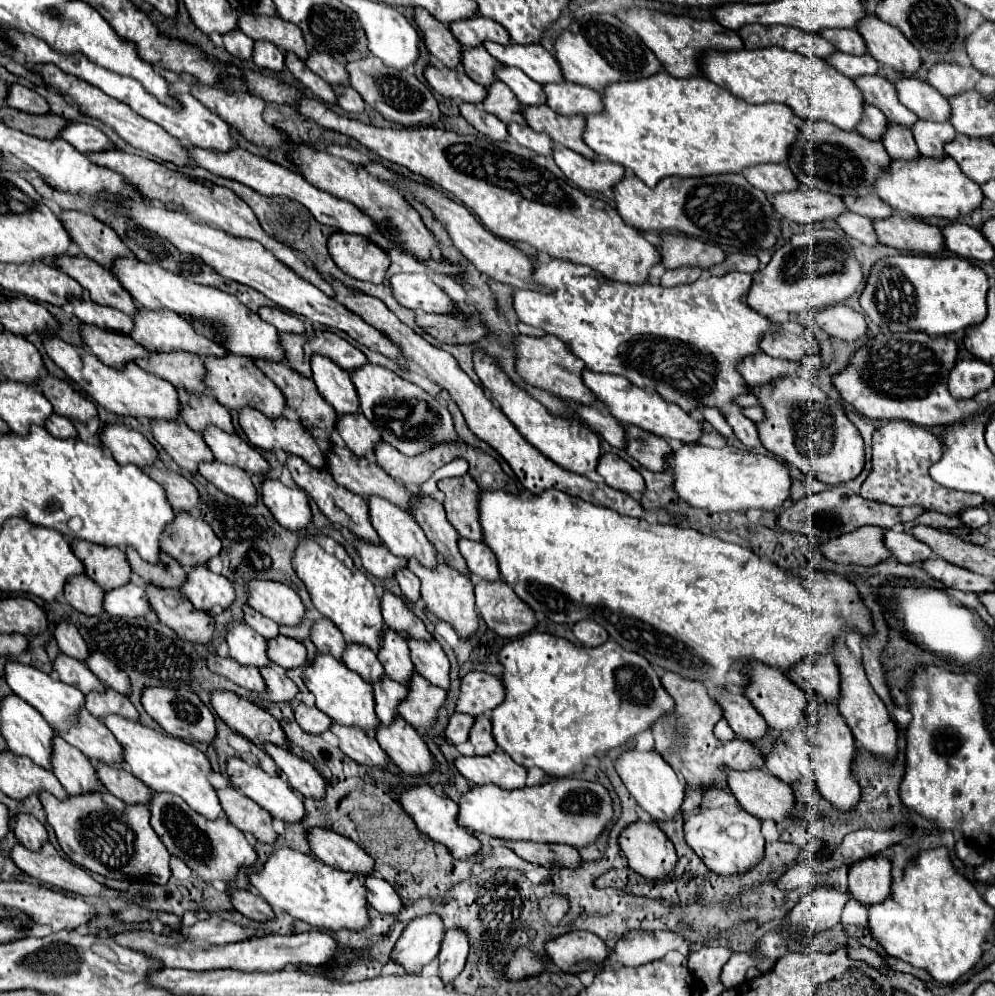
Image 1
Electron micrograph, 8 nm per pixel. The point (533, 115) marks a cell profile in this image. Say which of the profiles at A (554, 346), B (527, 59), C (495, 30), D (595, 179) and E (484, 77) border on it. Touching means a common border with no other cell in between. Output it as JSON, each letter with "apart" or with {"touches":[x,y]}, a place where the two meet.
{"A":"apart","B":"apart","C":"apart","D":{"touches":[574,151]},"E":"apart"}

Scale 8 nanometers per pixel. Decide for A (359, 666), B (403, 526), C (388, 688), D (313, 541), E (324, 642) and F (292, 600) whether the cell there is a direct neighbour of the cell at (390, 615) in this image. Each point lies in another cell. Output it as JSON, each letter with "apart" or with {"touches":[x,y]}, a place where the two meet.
{"A":"apart","B":"apart","C":"apart","D":{"touches":[380,609]},"E":"apart","F":"apart"}

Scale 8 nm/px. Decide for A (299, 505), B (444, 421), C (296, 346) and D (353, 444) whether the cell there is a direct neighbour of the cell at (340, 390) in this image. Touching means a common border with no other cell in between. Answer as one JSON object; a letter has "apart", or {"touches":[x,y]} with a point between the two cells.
{"A":"apart","B":{"touches":[355,390]},"C":{"touches":[328,358]},"D":{"touches":[348,412]}}

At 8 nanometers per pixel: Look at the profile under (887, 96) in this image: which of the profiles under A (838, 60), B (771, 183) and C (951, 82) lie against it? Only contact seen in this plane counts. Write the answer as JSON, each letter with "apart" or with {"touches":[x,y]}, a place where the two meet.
{"A":{"touches":[864,74]},"B":"apart","C":"apart"}

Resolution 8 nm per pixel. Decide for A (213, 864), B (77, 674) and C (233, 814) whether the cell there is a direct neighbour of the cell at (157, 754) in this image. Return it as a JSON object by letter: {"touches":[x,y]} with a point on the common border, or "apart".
{"A":{"touches":[186,803]},"B":"apart","C":{"touches":[219,802]}}

